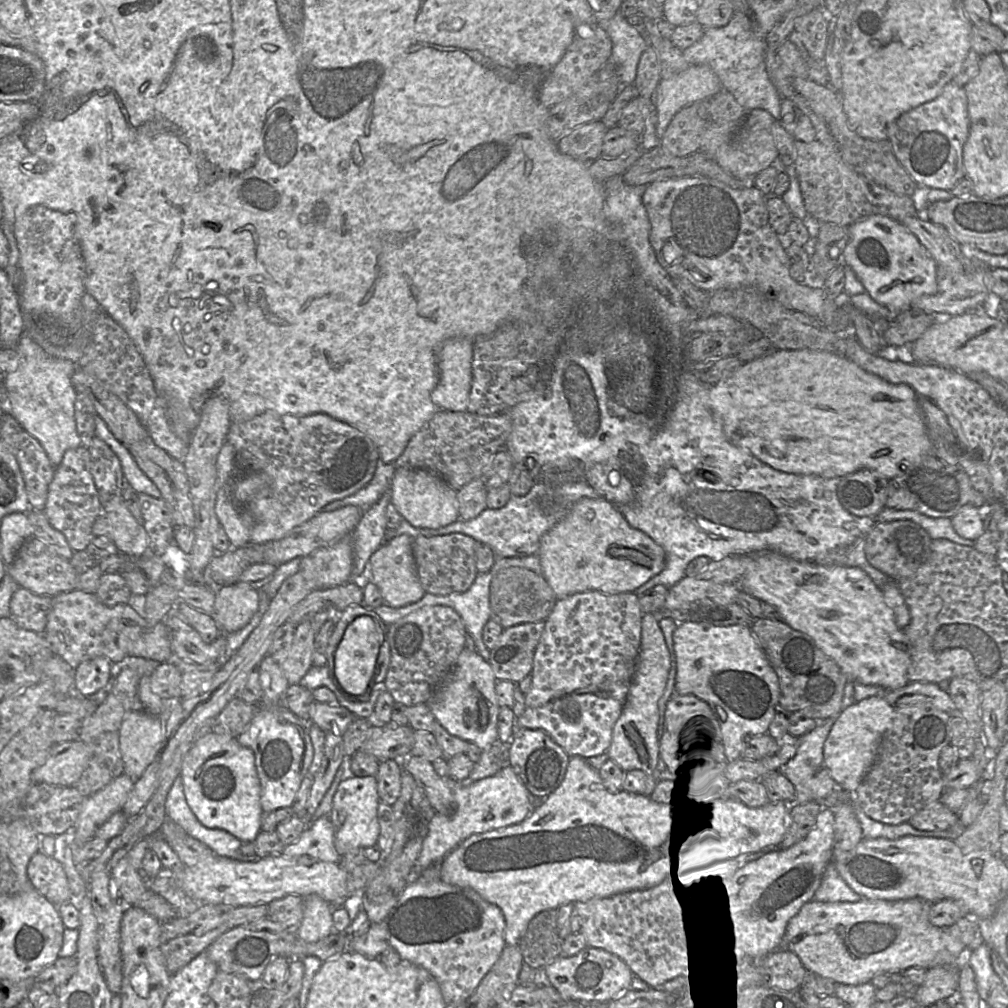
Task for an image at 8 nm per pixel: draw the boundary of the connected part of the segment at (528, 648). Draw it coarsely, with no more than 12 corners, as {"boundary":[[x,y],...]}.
{"boundary":[[545,622],[504,628],[490,649],[497,680],[531,673]]}

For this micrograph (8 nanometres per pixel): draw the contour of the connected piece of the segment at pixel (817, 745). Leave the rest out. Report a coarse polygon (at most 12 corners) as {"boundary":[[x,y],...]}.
{"boundary":[[837,716],[799,737],[779,769],[794,803],[812,801],[809,780],[823,767],[823,744]]}

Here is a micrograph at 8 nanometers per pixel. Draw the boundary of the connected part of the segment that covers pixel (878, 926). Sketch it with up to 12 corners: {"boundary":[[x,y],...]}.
{"boundary":[[921,898],[811,899],[784,947],[847,985],[956,965]]}

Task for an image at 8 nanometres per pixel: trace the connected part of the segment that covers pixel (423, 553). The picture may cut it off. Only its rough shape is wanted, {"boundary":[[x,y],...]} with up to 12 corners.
{"boundary":[[462,533],[420,535],[412,553],[425,593],[467,591],[478,544]]}

